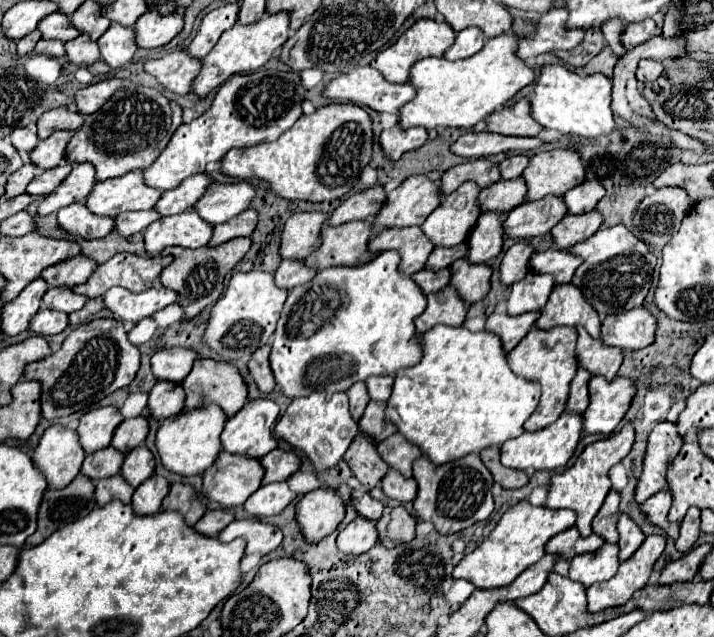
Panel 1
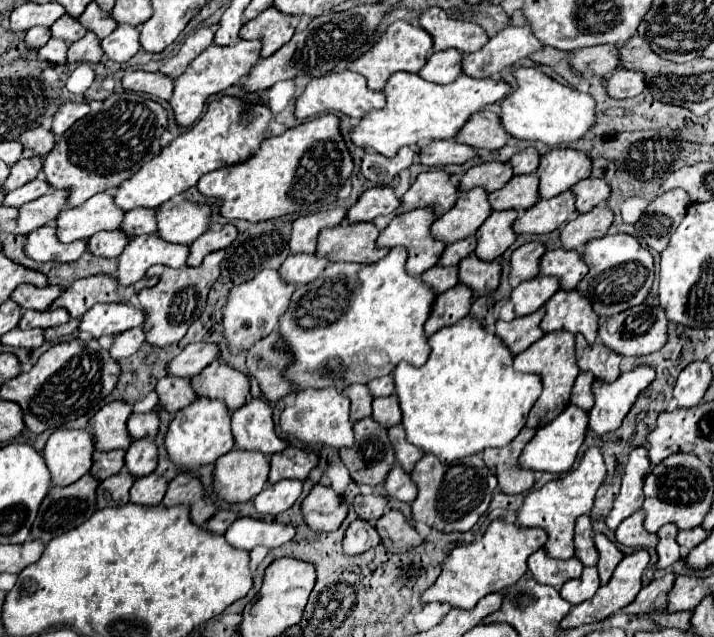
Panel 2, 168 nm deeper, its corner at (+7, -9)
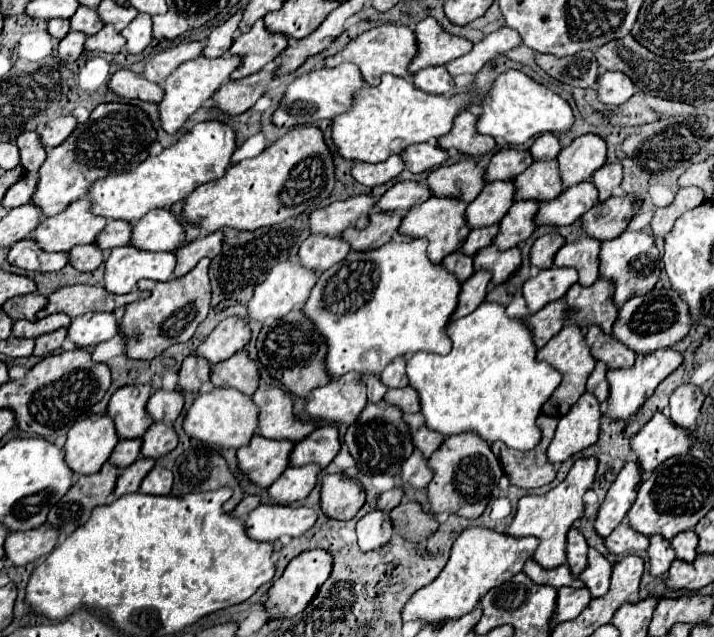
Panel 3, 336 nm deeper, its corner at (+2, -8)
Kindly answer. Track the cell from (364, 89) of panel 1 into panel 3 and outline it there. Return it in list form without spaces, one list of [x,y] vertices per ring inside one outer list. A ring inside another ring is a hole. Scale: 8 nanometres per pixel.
[[[350,62],[334,68],[322,68],[322,70],[312,70],[308,74],[302,74],[288,84],[278,108],[272,112],[272,124],[292,128],[292,126],[312,124],[324,118],[334,118],[350,110],[352,94],[362,86],[364,86],[364,80],[360,76],[360,70]]]

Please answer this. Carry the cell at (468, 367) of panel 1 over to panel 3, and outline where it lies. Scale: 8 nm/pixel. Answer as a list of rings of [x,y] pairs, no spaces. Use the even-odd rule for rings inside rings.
[[[482,302],[472,314],[448,326],[452,350],[446,356],[416,352],[406,372],[410,386],[420,394],[428,428],[454,436],[466,430],[478,432],[486,442],[502,440],[516,450],[532,450],[542,440],[536,418],[542,404],[560,386],[562,374],[536,360],[536,346],[528,324],[508,318],[498,302]]]

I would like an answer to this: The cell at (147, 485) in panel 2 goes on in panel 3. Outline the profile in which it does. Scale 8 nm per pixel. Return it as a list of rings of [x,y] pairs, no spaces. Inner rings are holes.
[[[158,464],[152,468],[152,472],[148,472],[148,476],[140,484],[140,492],[144,494],[166,496],[170,494],[170,490],[172,490],[172,472]]]

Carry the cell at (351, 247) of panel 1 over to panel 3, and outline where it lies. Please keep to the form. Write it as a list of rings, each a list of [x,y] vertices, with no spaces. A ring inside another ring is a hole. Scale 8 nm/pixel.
[[[374,212],[370,216],[370,224],[366,228],[348,228],[348,232],[344,232],[344,240],[350,242],[350,246],[354,250],[374,250],[382,244],[388,242],[404,242],[406,236],[398,232],[400,222],[402,222],[402,214],[398,212]]]

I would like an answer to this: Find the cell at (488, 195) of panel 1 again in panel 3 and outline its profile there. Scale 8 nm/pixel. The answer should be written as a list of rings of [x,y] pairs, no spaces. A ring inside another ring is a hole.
[[[556,160],[534,162],[514,180],[514,184],[516,184],[516,200],[548,202],[564,190]]]

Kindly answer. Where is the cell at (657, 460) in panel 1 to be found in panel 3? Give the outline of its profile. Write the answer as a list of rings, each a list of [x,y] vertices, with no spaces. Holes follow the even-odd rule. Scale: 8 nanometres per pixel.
[[[628,462],[614,480],[614,484],[610,486],[610,490],[606,492],[606,498],[598,508],[594,528],[602,538],[610,536],[610,532],[624,520],[628,508],[636,500],[638,484],[640,484],[640,468],[636,466],[636,462]]]

